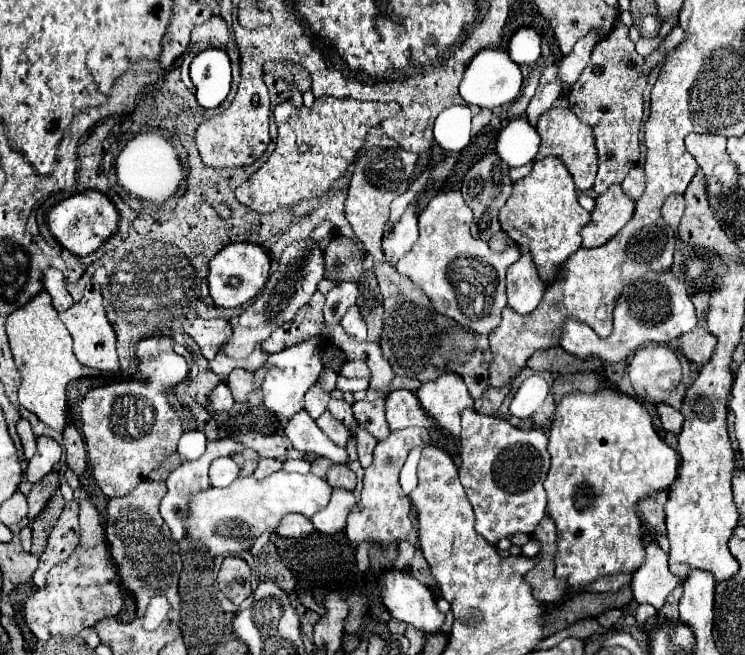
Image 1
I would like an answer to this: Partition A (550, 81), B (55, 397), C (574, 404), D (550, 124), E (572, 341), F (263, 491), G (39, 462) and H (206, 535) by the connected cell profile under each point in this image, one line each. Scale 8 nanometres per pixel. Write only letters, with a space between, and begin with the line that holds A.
A
B
C
D
E
F H
G

